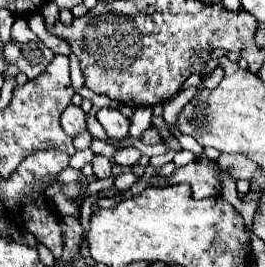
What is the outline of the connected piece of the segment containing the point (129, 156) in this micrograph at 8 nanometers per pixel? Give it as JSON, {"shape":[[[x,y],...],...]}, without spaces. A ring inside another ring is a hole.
{"shape":[[[121,148],[121,150],[115,150],[115,156],[113,156],[113,164],[119,164],[119,166],[135,166],[141,158],[141,152],[137,148]]]}

